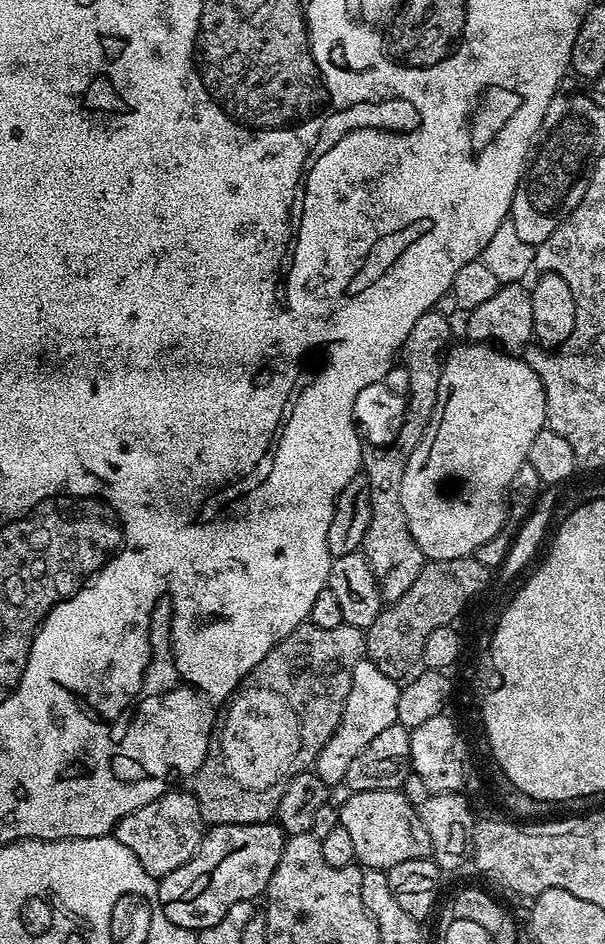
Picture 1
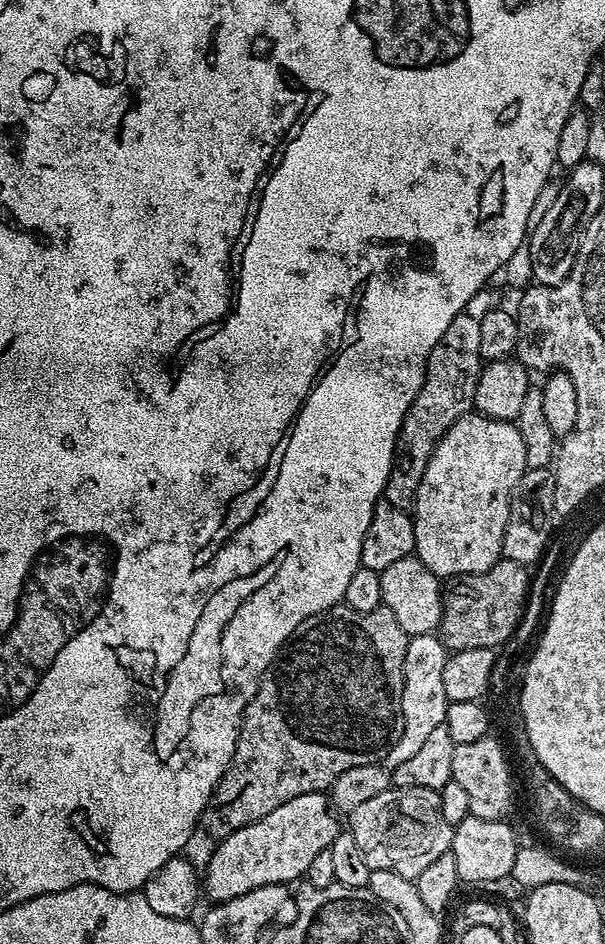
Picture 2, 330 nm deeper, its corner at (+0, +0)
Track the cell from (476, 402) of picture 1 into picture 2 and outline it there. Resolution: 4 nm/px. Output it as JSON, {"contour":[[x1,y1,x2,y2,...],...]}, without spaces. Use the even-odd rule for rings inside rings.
{"contour":[[479,414,458,418,458,422,454,422,454,426,450,426,438,442,430,462,426,462,426,474,422,474,422,482,418,482,416,507,411,513,416,559,441,578,467,578,490,570,490,566,501,559,510,498,523,480,527,468,526,445,522,443,522,434,513,421,495,420]]}

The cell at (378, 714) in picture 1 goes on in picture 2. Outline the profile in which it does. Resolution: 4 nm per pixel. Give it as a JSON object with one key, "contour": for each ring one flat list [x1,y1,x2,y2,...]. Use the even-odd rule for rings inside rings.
{"contour":[[439,635,414,636,406,646,406,662,404,663,404,685,402,686,402,734,398,734,398,742,390,746,383,766,392,773,395,768,426,743,426,738,434,730,443,728,449,700,442,683,442,670,446,670,446,662,450,653,445,648]]}

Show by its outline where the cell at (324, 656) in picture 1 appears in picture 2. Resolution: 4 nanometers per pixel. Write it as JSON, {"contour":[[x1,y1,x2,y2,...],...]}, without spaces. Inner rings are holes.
{"contour":[[346,606,328,608,322,614,314,614,306,618,294,630,294,634,284,643,280,650,280,655,272,662,271,668,260,680,258,690,254,698,246,706,244,720,240,723,240,733,238,742,234,746,234,758,230,758,230,766,222,774,218,786,210,794,208,805,204,807,204,812,200,816,199,827,204,828,208,836,213,836,213,841,225,840,230,834,242,830,242,826,250,826,270,810,278,810,282,802,290,802,290,798,298,798,298,794,310,794,311,792,324,792,331,789,334,781,346,774,346,770,354,770,354,766,366,766,367,764,378,764,384,761,390,746,398,742,398,734,402,734,402,686,404,685,404,663,406,662,406,646,410,637,404,633,402,626,398,626,398,618,390,614,390,610,381,607,378,610,370,610,366,614,358,614,358,610,350,610]]}

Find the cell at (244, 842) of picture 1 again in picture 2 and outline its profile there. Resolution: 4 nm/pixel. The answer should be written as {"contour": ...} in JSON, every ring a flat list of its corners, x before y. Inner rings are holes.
{"contour":[[324,792,298,794,290,802,282,802,278,810,270,810,266,818,250,826,242,826,234,834,215,845,208,869,202,872,202,892,209,901,219,902,250,894,258,886,271,884,291,885,292,880,307,877,310,861,334,842,342,830,337,813,330,807]]}

